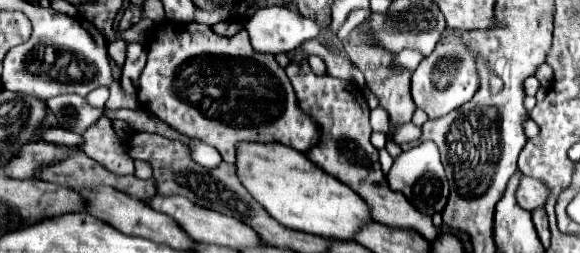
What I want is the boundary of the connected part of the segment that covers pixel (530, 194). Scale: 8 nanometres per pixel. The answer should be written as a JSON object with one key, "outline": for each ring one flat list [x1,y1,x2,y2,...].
{"outline":[[522,177,516,189,516,201,522,209,532,211,534,207,540,207,546,203,546,187,542,187,542,183,538,183,536,179]]}

